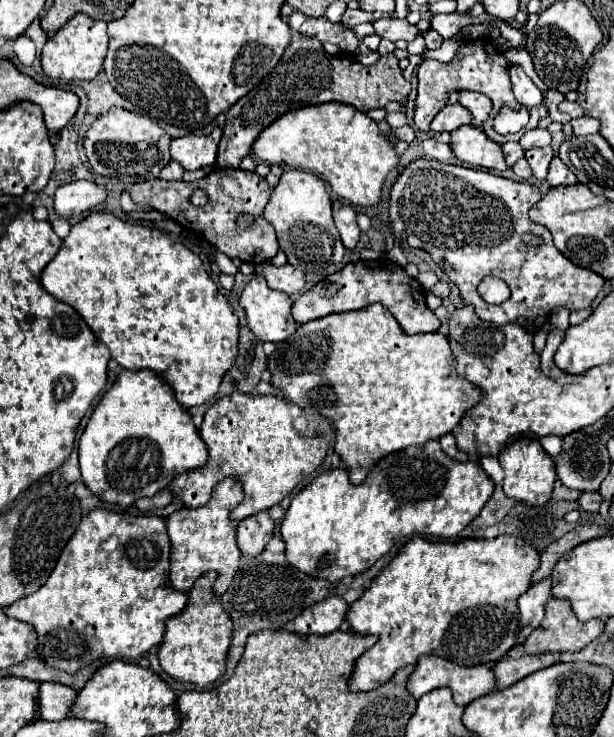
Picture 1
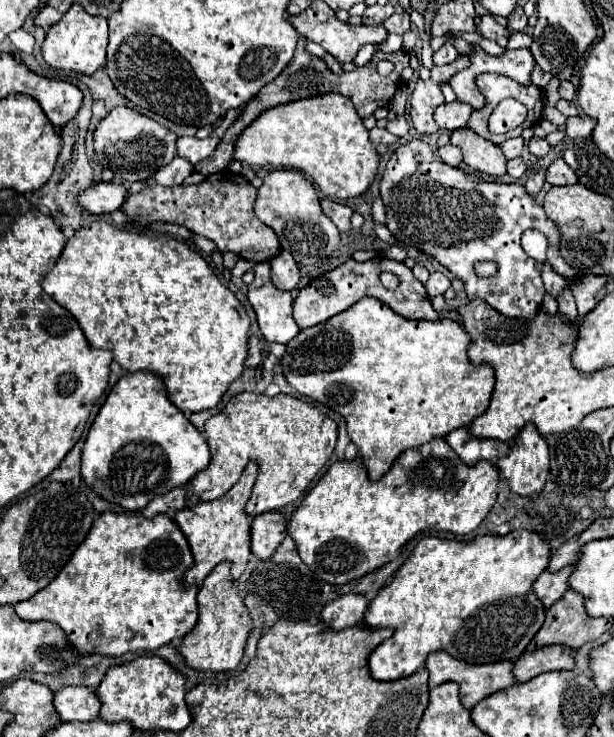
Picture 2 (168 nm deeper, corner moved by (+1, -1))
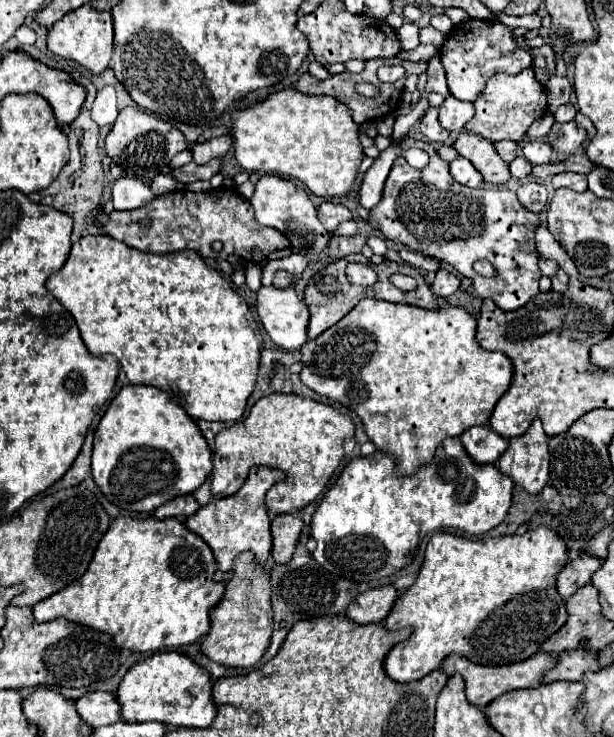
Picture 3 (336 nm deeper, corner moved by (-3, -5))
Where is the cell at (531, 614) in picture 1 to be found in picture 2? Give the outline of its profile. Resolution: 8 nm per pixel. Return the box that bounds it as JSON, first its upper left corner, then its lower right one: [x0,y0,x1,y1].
[535,565,573,607]

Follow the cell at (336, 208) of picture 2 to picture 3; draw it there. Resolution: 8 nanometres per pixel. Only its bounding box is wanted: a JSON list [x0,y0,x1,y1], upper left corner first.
[319,201,353,231]

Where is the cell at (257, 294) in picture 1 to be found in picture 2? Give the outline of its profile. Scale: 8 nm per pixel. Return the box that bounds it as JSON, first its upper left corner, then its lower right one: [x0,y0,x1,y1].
[249,263,299,343]

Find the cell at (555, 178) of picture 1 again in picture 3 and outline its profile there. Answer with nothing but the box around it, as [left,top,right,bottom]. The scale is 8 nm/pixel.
[553,171,587,191]

